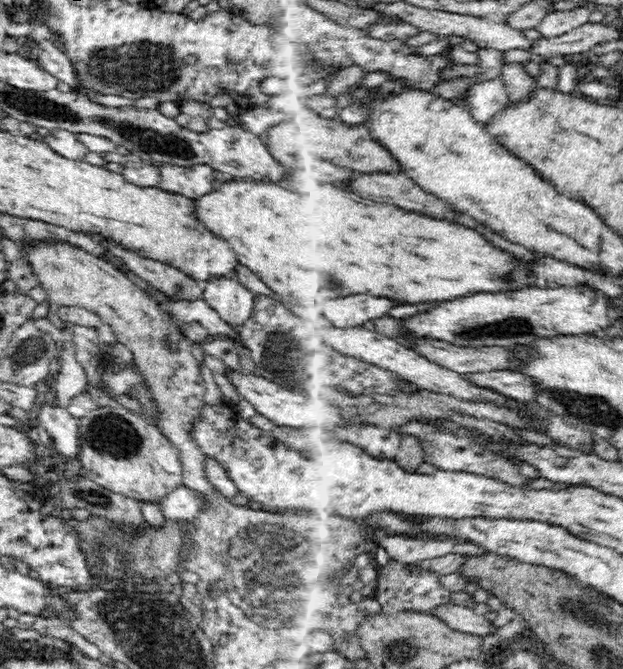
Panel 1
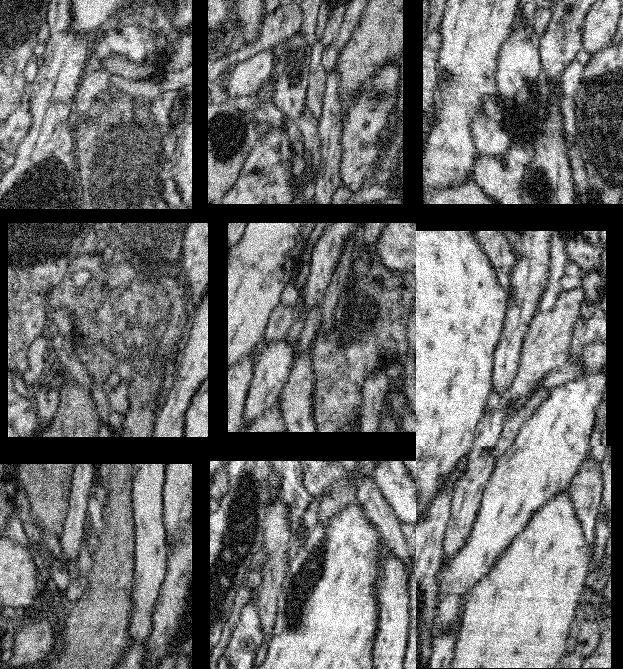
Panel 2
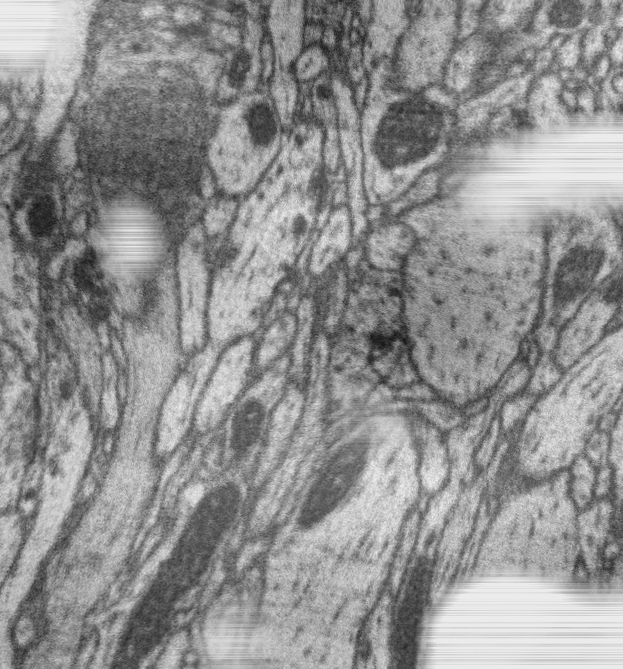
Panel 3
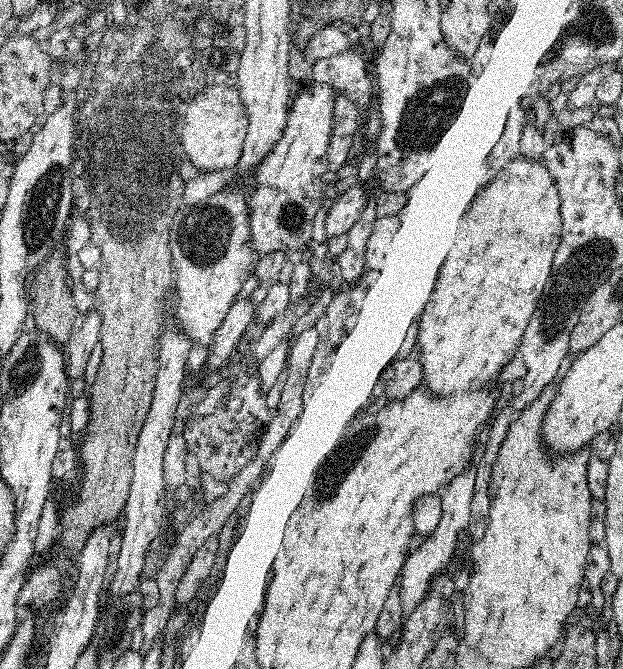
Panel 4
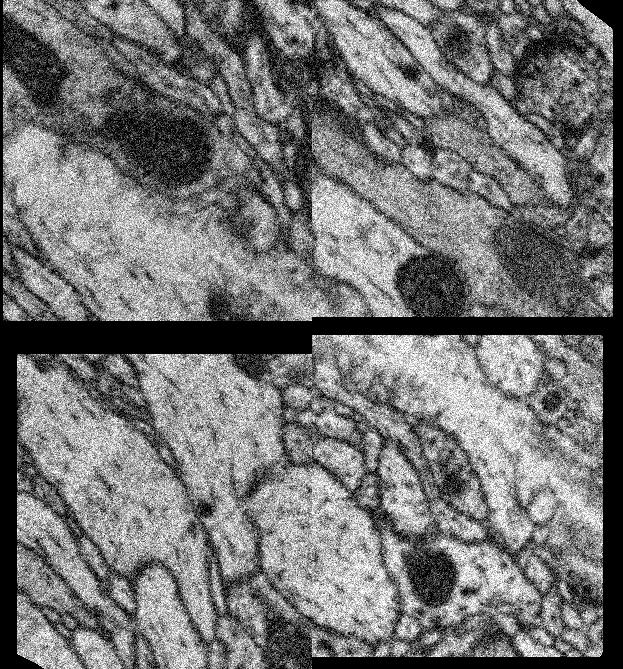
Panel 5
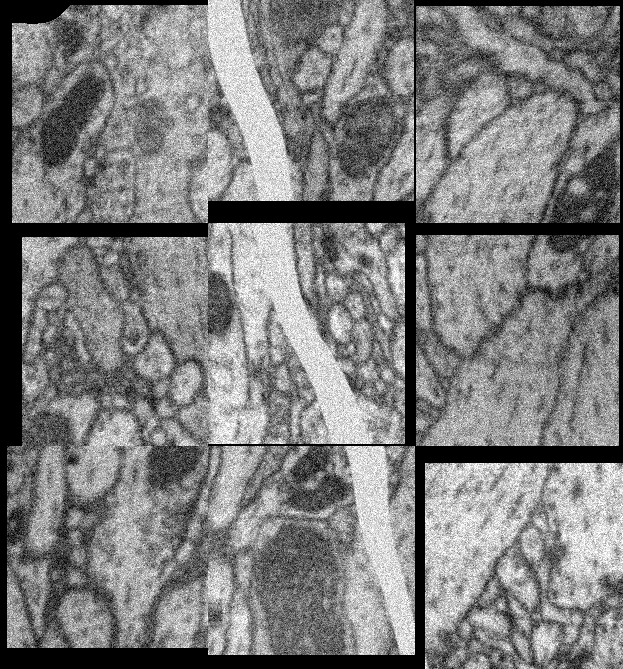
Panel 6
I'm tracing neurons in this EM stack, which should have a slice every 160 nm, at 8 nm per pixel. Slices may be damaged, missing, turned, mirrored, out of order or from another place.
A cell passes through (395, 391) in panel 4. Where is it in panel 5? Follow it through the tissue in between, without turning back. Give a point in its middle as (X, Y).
(300, 447)

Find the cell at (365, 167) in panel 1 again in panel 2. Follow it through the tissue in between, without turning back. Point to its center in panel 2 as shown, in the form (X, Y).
(547, 347)

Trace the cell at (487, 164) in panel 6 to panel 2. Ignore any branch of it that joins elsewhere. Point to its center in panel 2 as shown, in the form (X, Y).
(433, 372)

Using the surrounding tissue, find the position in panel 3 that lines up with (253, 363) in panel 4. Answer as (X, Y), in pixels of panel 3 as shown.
(273, 372)

